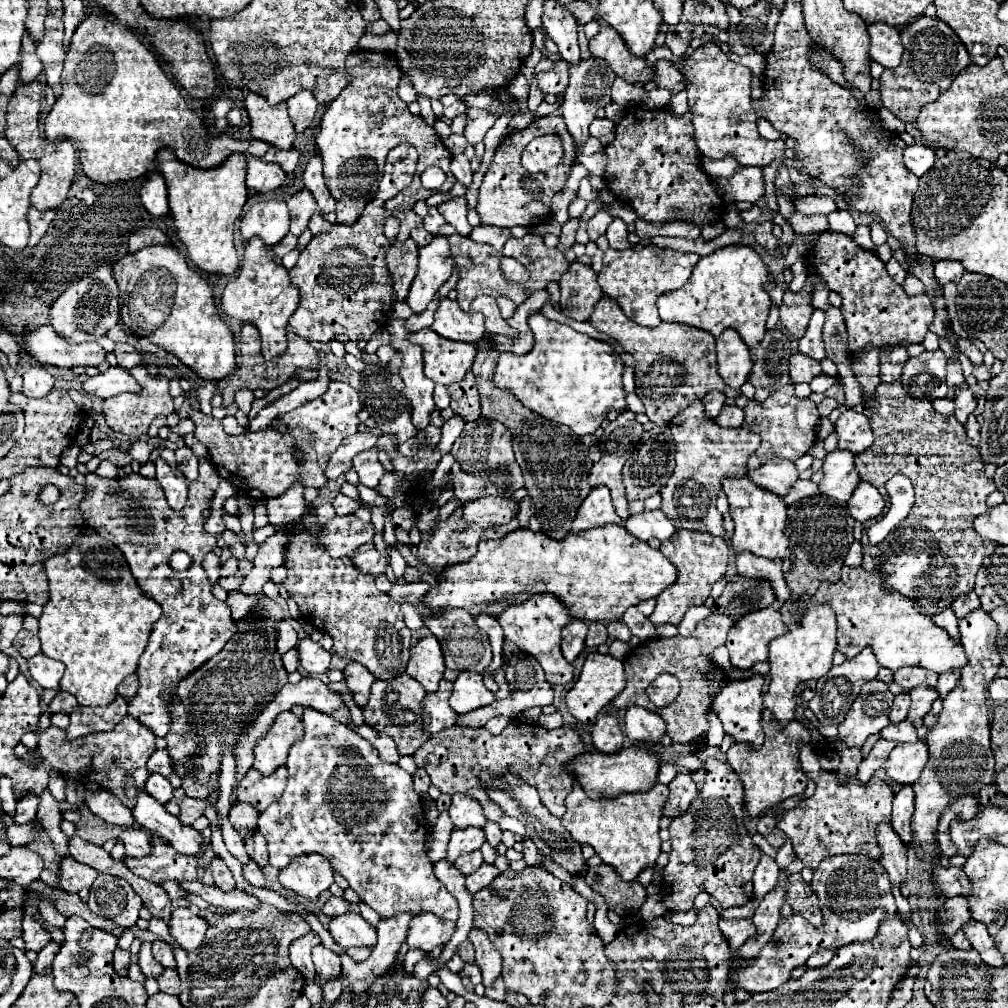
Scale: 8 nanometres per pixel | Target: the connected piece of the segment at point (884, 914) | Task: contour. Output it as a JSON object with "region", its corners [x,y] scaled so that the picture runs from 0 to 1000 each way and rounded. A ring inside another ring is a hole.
{"region":[[[833,847],[833,849],[825,849],[819,851],[812,863],[808,865],[806,871],[806,881],[813,893],[813,903],[817,909],[817,915],[813,921],[806,921],[806,919],[798,919],[800,913],[796,909],[784,909],[784,911],[774,911],[774,917],[768,925],[768,931],[756,940],[754,948],[750,950],[750,954],[746,956],[746,960],[742,962],[734,962],[730,966],[732,972],[732,980],[740,980],[742,984],[750,986],[750,984],[764,984],[774,980],[778,974],[782,974],[786,970],[786,962],[800,956],[800,952],[812,944],[812,942],[831,942],[837,937],[843,935],[857,935],[857,933],[865,933],[871,925],[871,919],[875,913],[879,913],[881,909],[889,907],[889,893],[883,885],[883,873],[879,863],[875,861],[875,857],[863,849],[855,849],[855,847]]]}

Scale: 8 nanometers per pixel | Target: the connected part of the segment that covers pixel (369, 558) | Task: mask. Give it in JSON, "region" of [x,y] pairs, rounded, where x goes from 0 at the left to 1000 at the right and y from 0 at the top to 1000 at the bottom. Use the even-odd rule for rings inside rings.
{"region":[[[373,544],[349,552],[349,560],[353,560],[353,563],[359,563],[359,567],[367,569],[381,569],[385,565],[383,554]]]}

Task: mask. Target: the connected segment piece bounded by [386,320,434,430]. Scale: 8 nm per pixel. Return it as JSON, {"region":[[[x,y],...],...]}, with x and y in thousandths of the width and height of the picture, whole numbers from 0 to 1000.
{"region":[[[387,317],[385,319],[385,329],[387,329],[387,343],[399,353],[399,365],[397,365],[397,375],[401,379],[401,393],[407,399],[407,413],[409,421],[417,427],[427,421],[427,411],[431,409],[431,379],[425,377],[419,369],[419,347],[413,341],[405,339],[405,329],[401,325],[401,317]]]}

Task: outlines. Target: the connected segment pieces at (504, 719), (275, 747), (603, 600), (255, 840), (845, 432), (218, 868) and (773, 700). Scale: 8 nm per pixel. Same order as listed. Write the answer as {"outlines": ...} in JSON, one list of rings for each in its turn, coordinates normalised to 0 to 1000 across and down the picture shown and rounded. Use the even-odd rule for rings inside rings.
{"outlines":[[[[490,710],[488,714],[484,714],[484,718],[482,718],[482,722],[488,726],[488,728],[496,728],[500,722],[502,722],[502,718],[506,716],[506,712],[504,710]]],[[[280,706],[266,728],[252,742],[252,762],[260,768],[270,768],[284,758],[288,740],[302,730],[300,714],[290,706]]],[[[599,520],[585,524],[575,530],[563,530],[560,536],[548,536],[538,528],[510,526],[496,536],[478,536],[474,548],[466,558],[442,562],[440,571],[435,575],[435,581],[429,581],[421,593],[421,599],[427,607],[442,603],[460,603],[464,609],[484,609],[494,611],[504,601],[522,597],[528,589],[550,589],[563,603],[565,611],[581,617],[609,617],[615,615],[621,603],[631,601],[637,595],[651,593],[657,585],[671,577],[671,562],[651,544],[645,544],[643,538],[633,536],[623,530],[613,520]]],[[[254,825],[252,829],[248,829],[248,831],[244,833],[244,845],[246,845],[246,849],[248,849],[248,851],[258,859],[258,861],[266,859],[264,833],[262,833],[262,829],[260,829],[258,825]]],[[[839,407],[831,415],[831,419],[827,421],[827,429],[831,431],[831,444],[845,450],[853,450],[865,440],[865,427],[861,415],[847,407]]],[[[212,851],[212,853],[208,855],[208,865],[210,865],[210,873],[212,873],[212,877],[214,877],[220,885],[228,885],[228,883],[232,883],[234,875],[232,875],[230,865],[228,865],[226,859],[222,857],[222,853]]],[[[786,591],[778,603],[774,603],[776,617],[782,621],[782,629],[764,637],[764,683],[758,690],[758,702],[762,702],[778,722],[788,714],[790,683],[794,677],[812,675],[825,663],[829,647],[829,609],[823,601],[810,601],[804,591]]]]}

